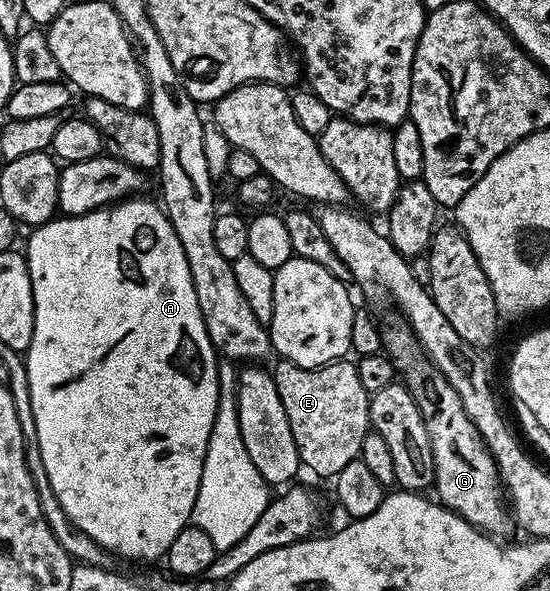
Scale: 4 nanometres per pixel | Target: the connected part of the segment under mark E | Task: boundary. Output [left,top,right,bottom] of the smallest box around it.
[273,359,369,478]

